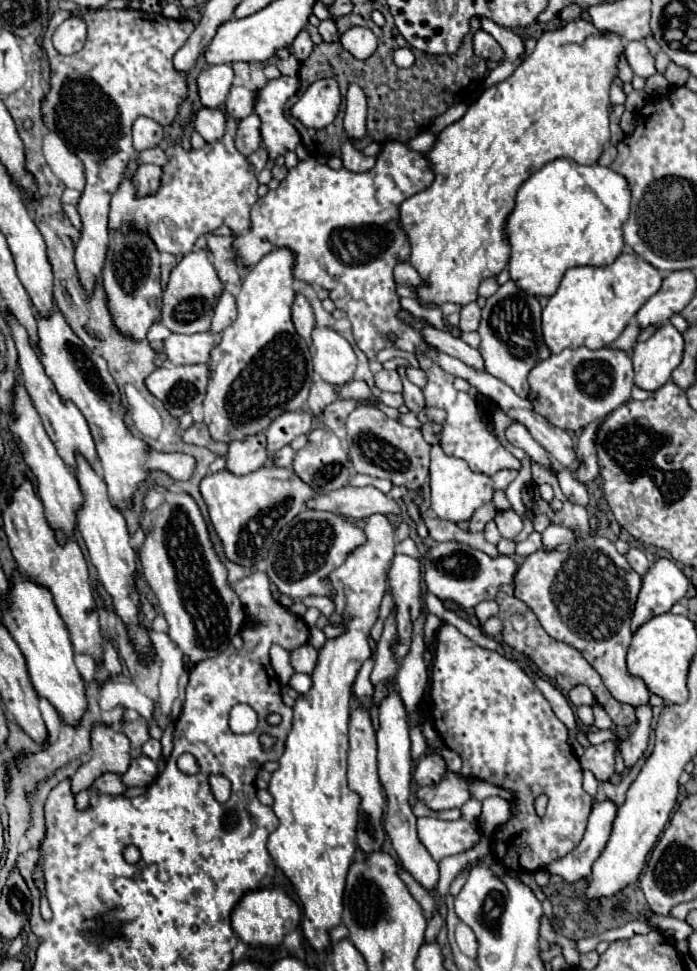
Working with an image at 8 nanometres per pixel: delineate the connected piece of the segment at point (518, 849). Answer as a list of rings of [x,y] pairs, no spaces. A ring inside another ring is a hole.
[[[444,622],[436,630],[430,680],[430,712],[434,728],[442,742],[464,760],[458,776],[502,786],[502,790],[514,796],[512,816],[496,830],[494,836],[494,858],[508,870],[536,872],[548,868],[548,864],[572,852],[572,848],[576,848],[576,844],[580,844],[584,836],[592,798],[582,788],[582,768],[572,752],[572,746],[568,744],[568,728],[562,720],[558,720],[558,716],[552,712],[550,702],[542,696],[542,692],[534,686],[526,672],[514,660],[508,660],[498,652],[480,648],[464,634],[460,634],[458,628]],[[538,794],[548,796],[544,818],[536,816],[532,806]]]

